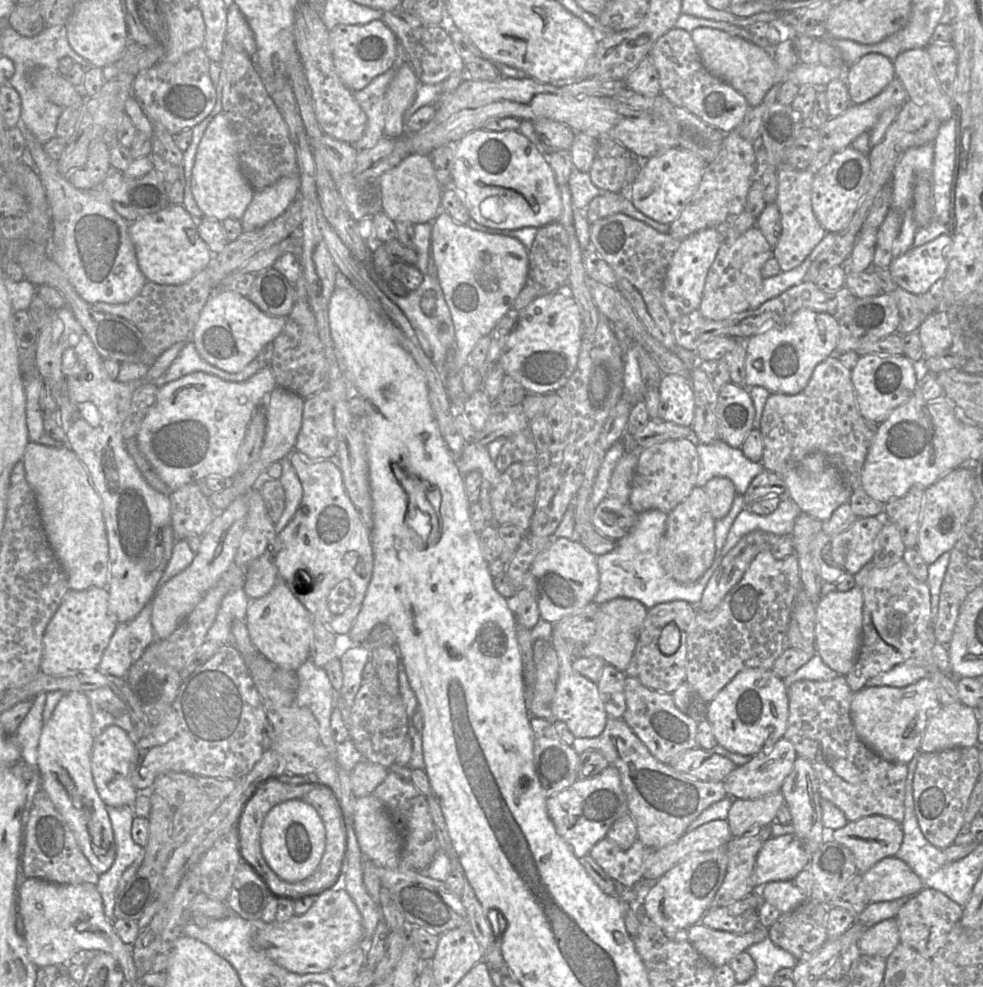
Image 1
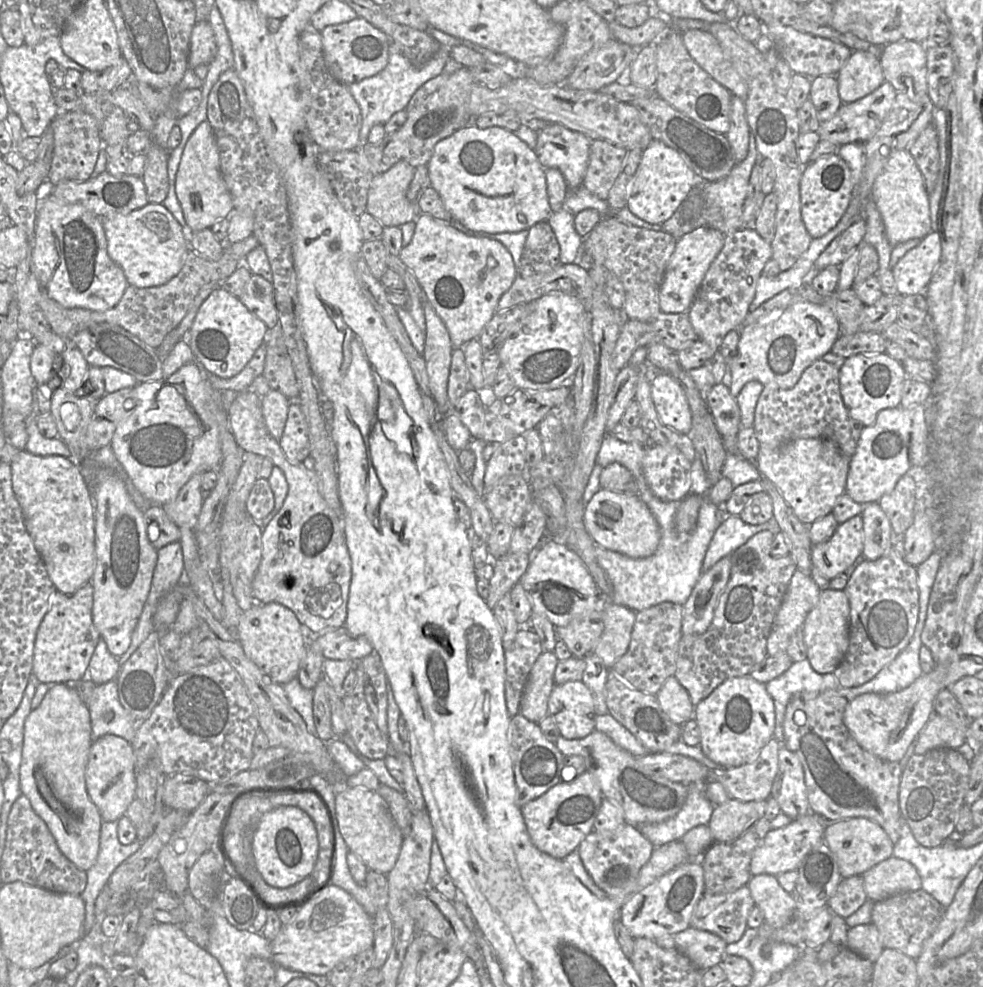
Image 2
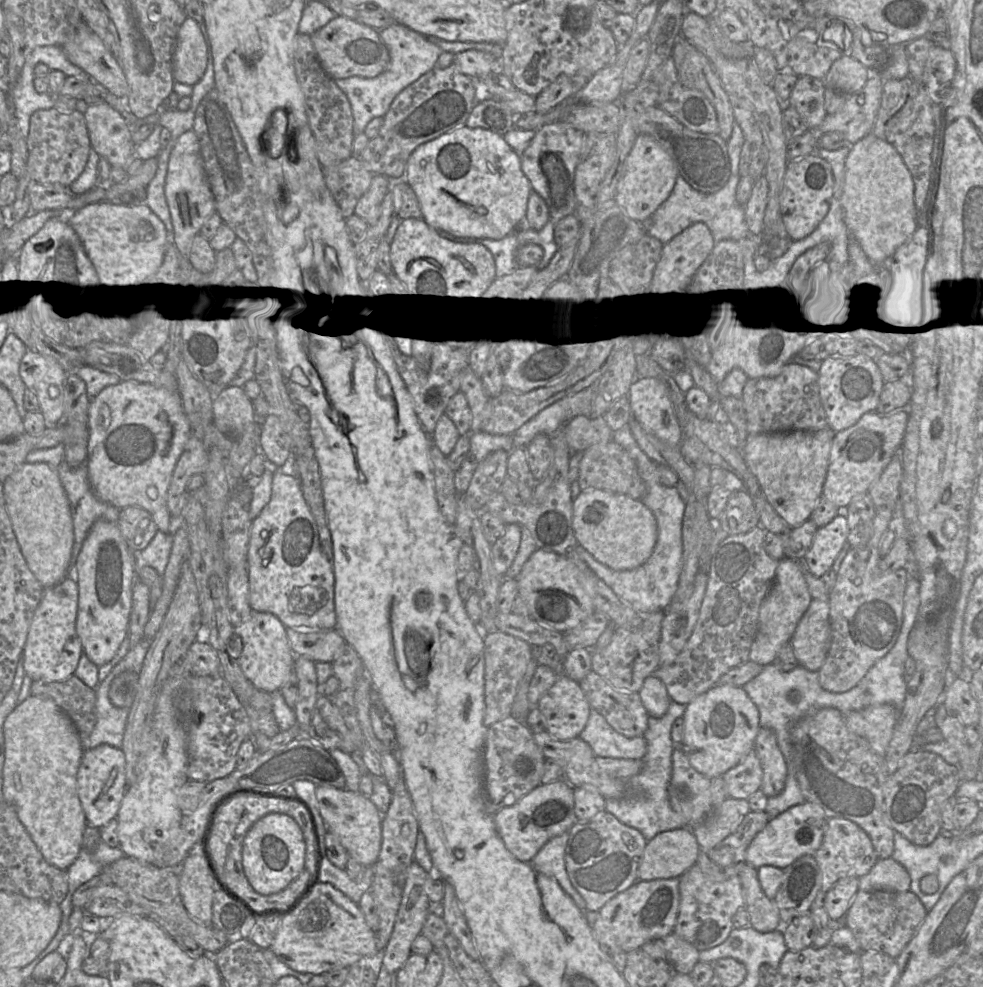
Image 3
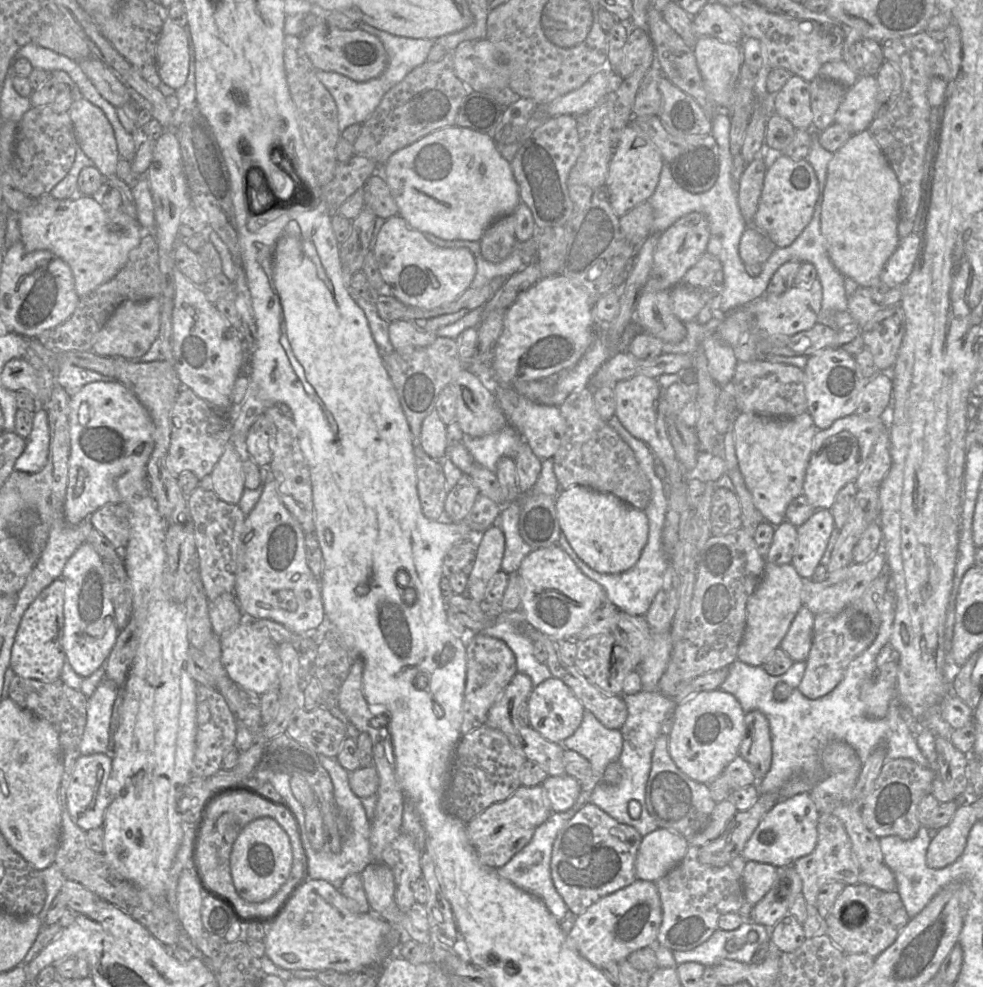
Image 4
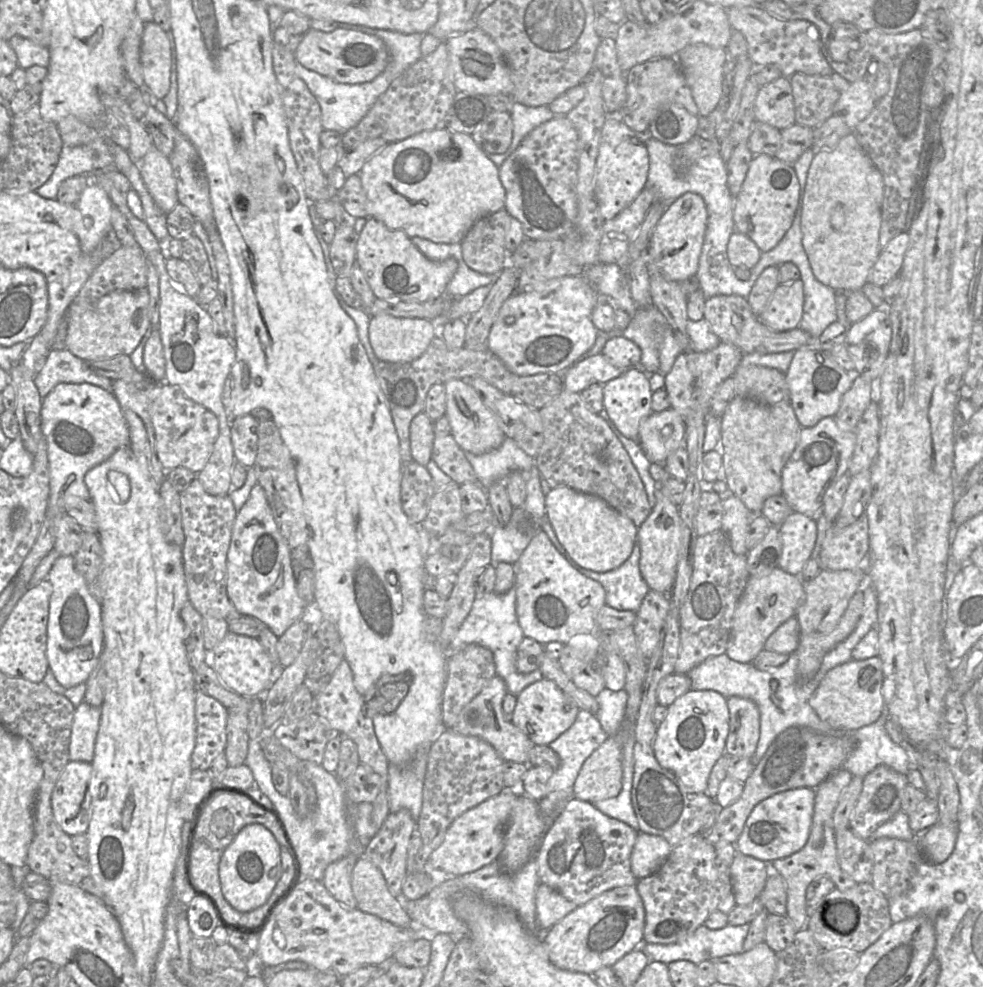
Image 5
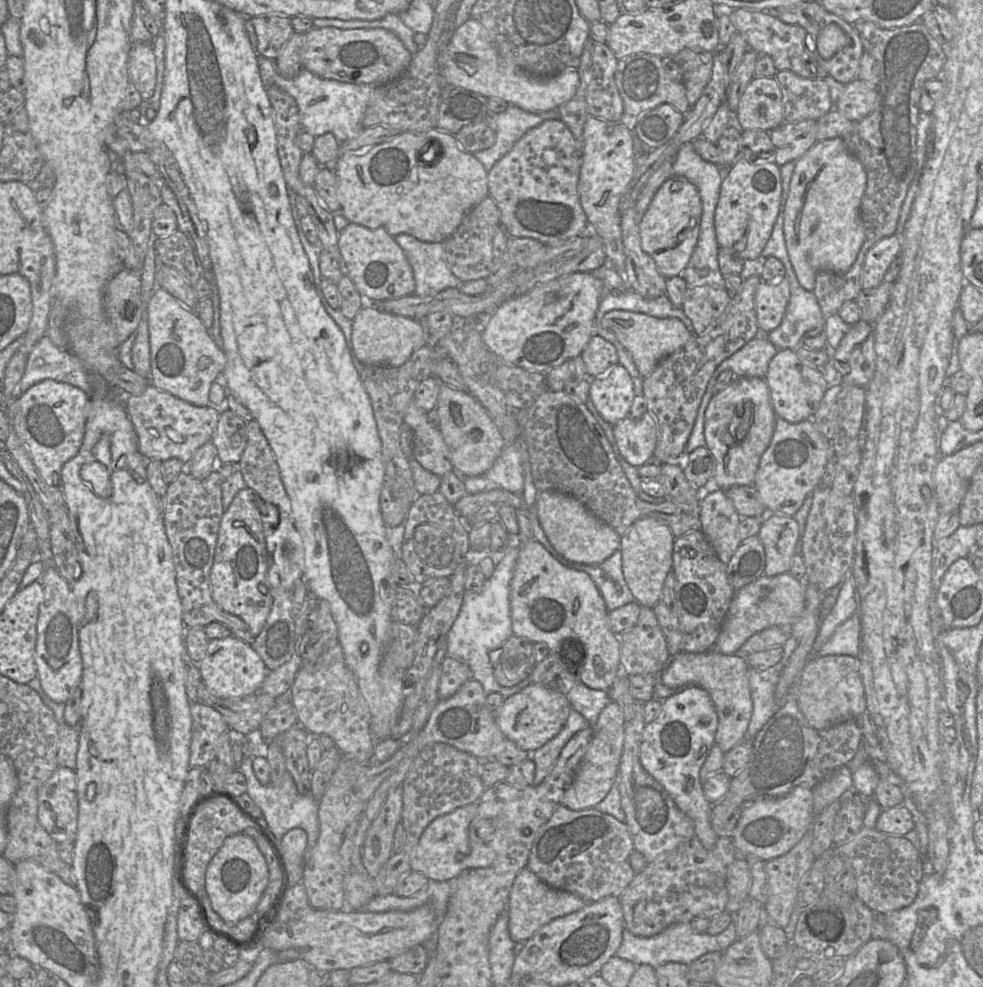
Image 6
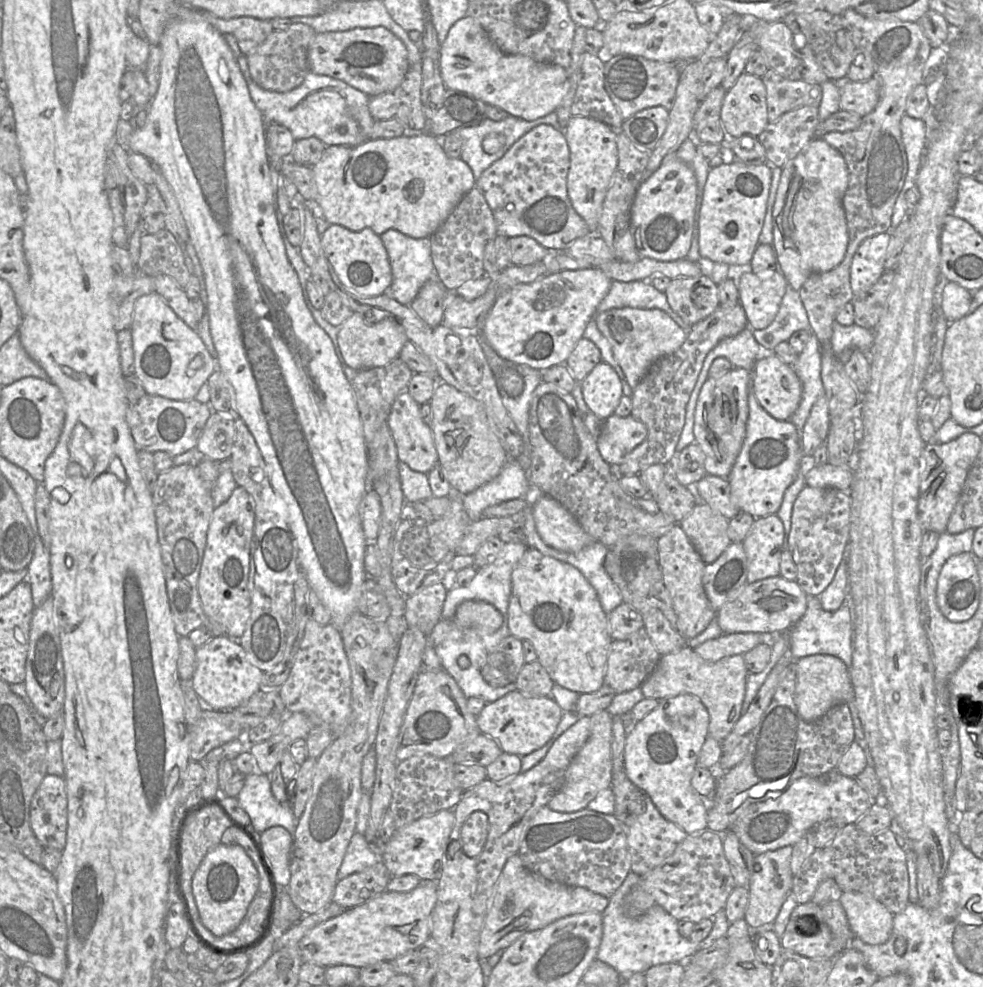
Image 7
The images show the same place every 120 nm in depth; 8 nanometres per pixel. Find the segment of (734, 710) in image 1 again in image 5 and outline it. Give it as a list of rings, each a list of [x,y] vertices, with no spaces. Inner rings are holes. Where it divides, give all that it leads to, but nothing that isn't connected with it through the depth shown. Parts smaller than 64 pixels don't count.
[[[690,690],[677,698],[667,709],[667,716],[656,729],[653,743],[655,758],[663,768],[672,771],[689,790],[694,793],[706,793],[711,770],[725,753],[730,726],[727,697],[713,690]]]

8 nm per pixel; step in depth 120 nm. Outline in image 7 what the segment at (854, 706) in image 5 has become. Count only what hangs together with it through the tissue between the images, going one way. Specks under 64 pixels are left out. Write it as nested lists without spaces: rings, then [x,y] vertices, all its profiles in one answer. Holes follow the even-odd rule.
[[[812,655],[795,661],[795,704],[801,717],[808,722],[823,716],[833,706],[847,704],[854,699],[849,667],[838,657]]]

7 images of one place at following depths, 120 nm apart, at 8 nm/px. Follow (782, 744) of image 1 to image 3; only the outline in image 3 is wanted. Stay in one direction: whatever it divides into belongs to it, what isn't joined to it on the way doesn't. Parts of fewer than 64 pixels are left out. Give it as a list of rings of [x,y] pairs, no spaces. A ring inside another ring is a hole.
[[[754,751],[722,775],[730,797],[748,799],[761,789],[763,771]]]

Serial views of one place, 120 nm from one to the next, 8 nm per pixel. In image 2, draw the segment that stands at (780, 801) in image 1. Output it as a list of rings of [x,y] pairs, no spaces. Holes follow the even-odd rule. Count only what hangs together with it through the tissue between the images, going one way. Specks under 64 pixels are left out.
[[[729,798],[715,805],[708,822],[714,842],[729,842],[740,836],[753,822],[765,815],[766,801]]]

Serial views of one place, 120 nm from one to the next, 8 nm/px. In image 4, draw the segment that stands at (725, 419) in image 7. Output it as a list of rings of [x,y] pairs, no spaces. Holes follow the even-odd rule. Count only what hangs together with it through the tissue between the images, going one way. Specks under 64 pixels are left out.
[[[739,412],[732,423],[735,454],[754,505],[764,519],[778,526],[786,521],[789,503],[803,494],[812,443],[820,429],[809,413],[793,418],[772,418]]]

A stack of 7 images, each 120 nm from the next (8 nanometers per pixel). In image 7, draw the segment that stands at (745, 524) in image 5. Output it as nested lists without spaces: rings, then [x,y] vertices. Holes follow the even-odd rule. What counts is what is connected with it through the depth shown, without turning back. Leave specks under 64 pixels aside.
[[[698,503],[679,524],[706,565],[715,562],[732,543],[728,536],[729,519],[706,503]]]

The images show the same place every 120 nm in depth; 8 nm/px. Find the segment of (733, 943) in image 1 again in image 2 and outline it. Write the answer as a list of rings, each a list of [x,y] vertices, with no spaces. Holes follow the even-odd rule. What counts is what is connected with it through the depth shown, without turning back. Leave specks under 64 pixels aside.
[[[689,927],[674,936],[676,950],[684,954],[700,970],[721,964],[727,943],[719,936]]]

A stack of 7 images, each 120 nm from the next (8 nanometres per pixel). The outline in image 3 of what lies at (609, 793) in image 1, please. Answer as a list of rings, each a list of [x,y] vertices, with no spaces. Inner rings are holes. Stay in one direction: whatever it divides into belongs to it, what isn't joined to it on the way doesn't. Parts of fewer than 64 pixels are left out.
[[[563,779],[540,784],[513,805],[502,807],[494,813],[496,830],[507,850],[517,860],[530,863],[550,839],[568,833],[578,821],[573,792],[574,787]]]

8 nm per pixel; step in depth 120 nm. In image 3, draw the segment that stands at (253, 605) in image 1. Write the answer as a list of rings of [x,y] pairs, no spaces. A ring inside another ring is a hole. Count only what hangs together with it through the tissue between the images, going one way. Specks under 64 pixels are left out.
[[[254,612],[248,621],[234,627],[227,651],[259,690],[269,693],[279,691],[293,672],[296,655],[290,647],[286,631],[287,627],[280,619],[268,612]]]

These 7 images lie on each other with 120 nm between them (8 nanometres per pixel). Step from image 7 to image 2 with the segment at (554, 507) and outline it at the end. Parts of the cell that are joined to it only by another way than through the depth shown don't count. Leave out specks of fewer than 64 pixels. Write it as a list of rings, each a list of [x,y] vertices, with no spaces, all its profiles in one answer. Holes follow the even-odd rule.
[[[600,489],[584,508],[584,526],[594,543],[630,558],[653,555],[660,543],[660,528],[647,504],[636,493]]]

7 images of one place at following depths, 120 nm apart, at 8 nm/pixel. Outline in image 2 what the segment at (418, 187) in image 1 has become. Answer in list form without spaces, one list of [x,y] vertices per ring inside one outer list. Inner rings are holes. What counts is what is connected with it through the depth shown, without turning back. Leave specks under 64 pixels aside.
[[[399,161],[387,171],[376,174],[368,191],[366,212],[384,227],[400,227],[416,221],[421,212],[417,204],[406,197],[414,174],[415,167],[406,161]]]

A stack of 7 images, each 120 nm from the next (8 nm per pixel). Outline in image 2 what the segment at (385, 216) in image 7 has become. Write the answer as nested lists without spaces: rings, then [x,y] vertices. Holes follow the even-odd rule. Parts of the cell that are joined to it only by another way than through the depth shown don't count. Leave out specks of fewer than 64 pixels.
[[[468,125],[438,142],[427,164],[430,187],[438,192],[454,220],[473,231],[489,233],[519,232],[547,221],[554,213],[550,207],[546,169],[530,148],[514,132],[493,126],[481,129]]]

